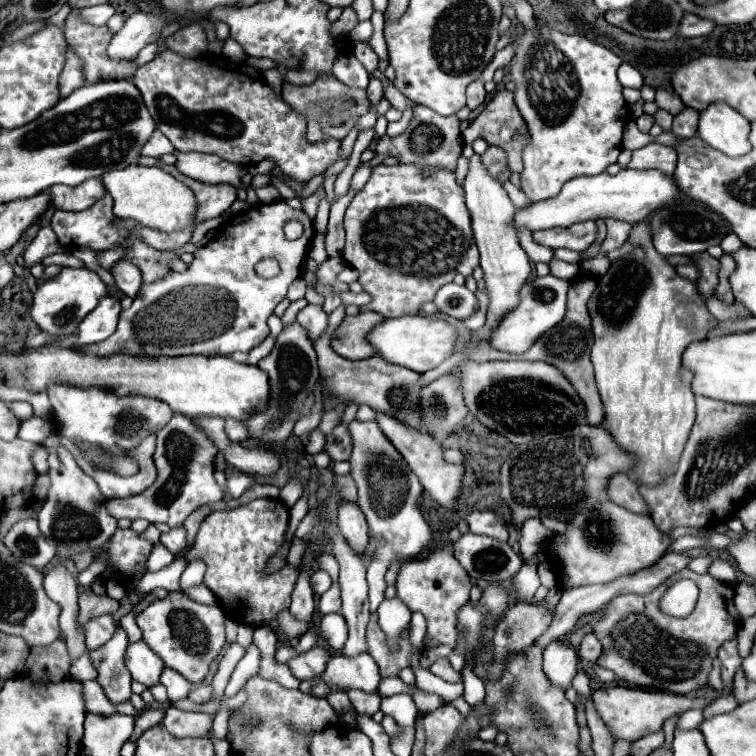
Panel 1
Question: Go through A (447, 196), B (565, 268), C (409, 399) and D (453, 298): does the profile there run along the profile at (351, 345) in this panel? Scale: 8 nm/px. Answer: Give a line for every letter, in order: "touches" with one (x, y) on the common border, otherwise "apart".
A: touches (374, 311)
B: apart
C: touches (342, 355)
D: apart

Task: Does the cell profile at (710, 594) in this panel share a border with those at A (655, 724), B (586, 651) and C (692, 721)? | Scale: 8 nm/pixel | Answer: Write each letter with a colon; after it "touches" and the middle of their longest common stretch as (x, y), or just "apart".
A: touches (654, 689)
B: touches (601, 645)
C: apart

